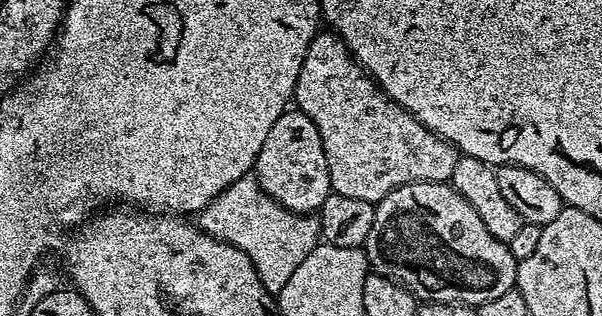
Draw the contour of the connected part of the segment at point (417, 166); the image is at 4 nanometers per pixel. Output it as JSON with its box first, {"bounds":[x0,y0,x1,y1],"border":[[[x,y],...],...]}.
{"bounds":[293,31,459,202],"border":[[[319,31],[311,39],[311,47],[307,47],[307,56],[303,59],[303,67],[299,67],[297,76],[297,86],[293,92],[293,101],[296,108],[300,109],[319,127],[319,135],[323,139],[323,151],[327,155],[327,167],[329,168],[329,187],[330,190],[339,195],[348,195],[351,199],[363,199],[364,201],[379,202],[391,191],[403,187],[412,181],[443,181],[448,182],[455,171],[455,163],[459,156],[459,150],[449,141],[443,140],[439,135],[435,135],[419,119],[415,119],[413,114],[408,113],[399,103],[395,103],[377,85],[376,81],[361,68],[360,63],[349,53],[348,47],[343,43],[343,39],[332,31]]]}

